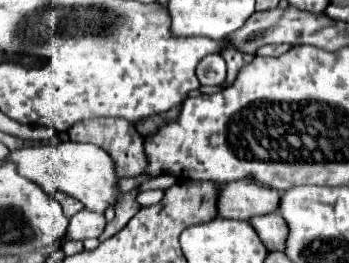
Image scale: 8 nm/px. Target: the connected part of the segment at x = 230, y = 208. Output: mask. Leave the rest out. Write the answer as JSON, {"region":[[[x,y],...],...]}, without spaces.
{"region":[[[244,178],[242,182],[230,182],[220,186],[216,210],[220,218],[248,220],[258,214],[276,212],[278,198],[278,190],[270,190],[268,186],[262,186],[252,178]]]}

